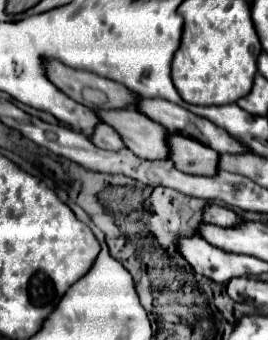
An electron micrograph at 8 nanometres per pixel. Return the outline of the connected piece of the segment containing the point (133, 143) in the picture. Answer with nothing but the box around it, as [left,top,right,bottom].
[98,110,170,158]

